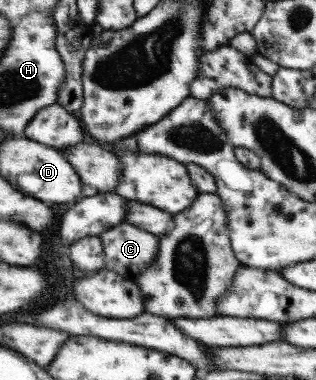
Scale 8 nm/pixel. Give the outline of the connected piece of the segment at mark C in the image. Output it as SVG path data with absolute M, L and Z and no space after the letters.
M127 221L108 228L101 238L106 267L130 281L136 282L160 252L160 237Z

